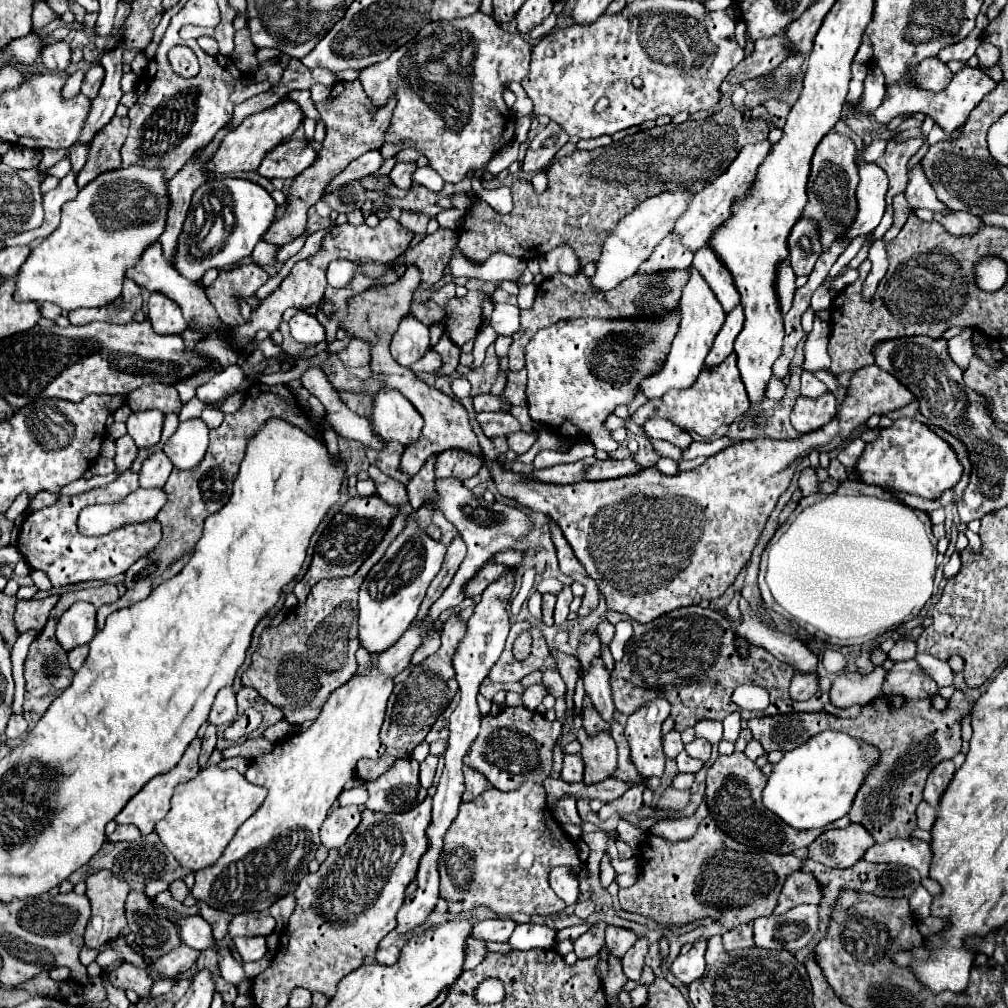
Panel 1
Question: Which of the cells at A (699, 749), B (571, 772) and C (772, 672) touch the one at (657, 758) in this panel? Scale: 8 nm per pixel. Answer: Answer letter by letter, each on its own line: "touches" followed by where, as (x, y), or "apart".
A: apart
B: apart
C: touches (652, 699)

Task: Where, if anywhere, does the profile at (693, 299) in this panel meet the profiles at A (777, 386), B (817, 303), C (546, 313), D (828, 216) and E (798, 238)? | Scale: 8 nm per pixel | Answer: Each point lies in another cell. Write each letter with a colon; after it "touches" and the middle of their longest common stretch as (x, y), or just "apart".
A: apart
B: apart
C: touches (682, 291)
D: apart
E: apart

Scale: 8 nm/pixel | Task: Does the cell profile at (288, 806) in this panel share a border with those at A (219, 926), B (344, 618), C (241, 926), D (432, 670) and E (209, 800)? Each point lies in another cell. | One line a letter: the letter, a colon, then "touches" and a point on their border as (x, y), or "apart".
A: touches (216, 908)
B: touches (330, 694)
C: touches (250, 911)
D: touches (379, 735)
E: touches (242, 823)

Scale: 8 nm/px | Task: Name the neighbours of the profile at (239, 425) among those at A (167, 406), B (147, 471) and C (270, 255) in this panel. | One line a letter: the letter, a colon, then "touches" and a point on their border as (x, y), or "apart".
A: apart
B: touches (168, 478)
C: apart

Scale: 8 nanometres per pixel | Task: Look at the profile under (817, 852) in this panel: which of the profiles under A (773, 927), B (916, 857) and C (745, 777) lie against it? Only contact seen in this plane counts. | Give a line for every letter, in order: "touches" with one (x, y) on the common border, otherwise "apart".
A: apart
B: touches (866, 850)
C: touches (827, 830)

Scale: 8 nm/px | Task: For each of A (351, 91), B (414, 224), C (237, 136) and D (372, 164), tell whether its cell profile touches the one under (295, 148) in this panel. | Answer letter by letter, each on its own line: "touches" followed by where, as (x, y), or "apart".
A: touches (306, 168)
B: apart
C: touches (270, 150)
D: apart

